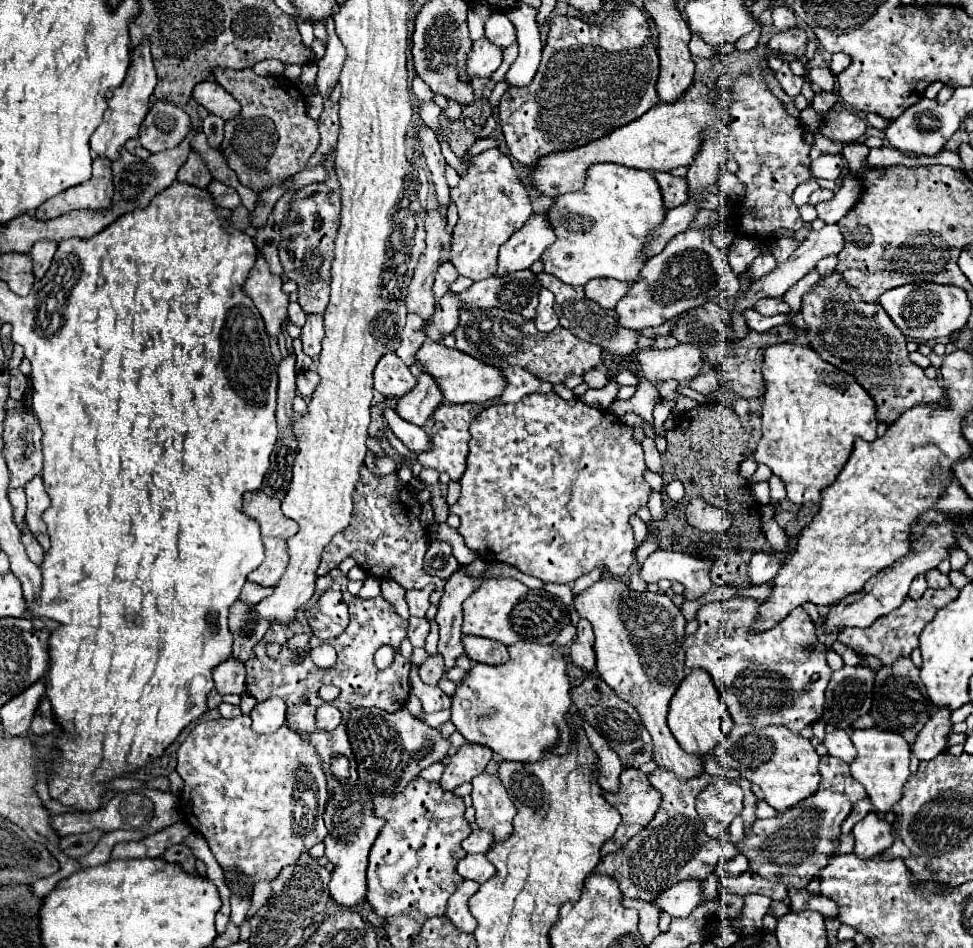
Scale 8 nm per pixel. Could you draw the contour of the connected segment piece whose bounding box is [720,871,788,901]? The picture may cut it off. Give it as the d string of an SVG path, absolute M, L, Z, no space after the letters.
M742 873L740 877L720 877L720 889L732 893L732 895L750 895L750 893L760 893L760 895L766 895L770 899L778 899L782 901L788 891L786 891L786 885L782 883L774 883L774 881L768 881L768 879L762 879L760 875L756 873Z

